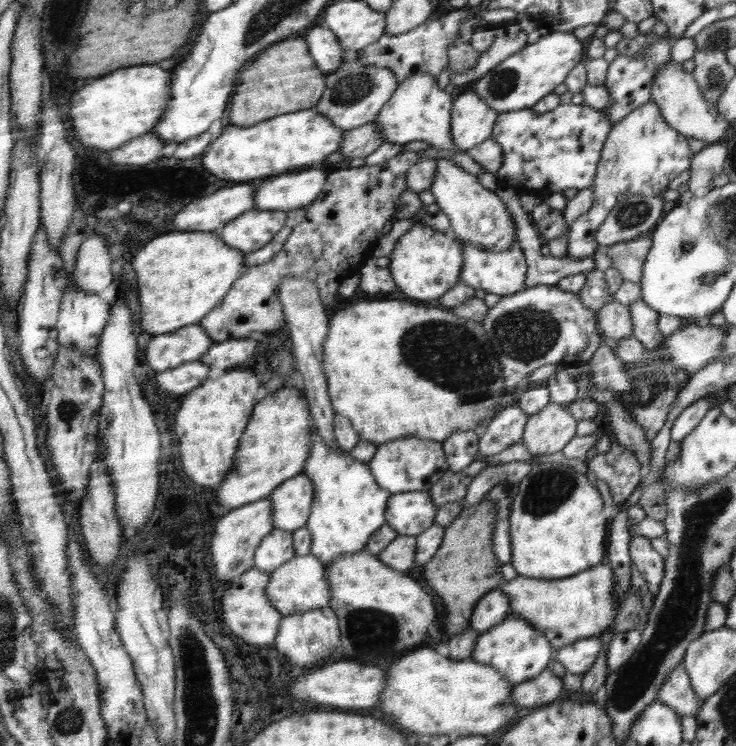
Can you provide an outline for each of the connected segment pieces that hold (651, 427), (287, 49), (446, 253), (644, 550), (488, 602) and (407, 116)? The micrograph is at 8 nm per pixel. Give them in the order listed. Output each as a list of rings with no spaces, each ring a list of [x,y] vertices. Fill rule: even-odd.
[[[664,386],[664,390],[656,398],[650,399],[648,405],[640,407],[640,410],[633,414],[633,418],[646,431],[646,434],[644,434],[646,441],[652,442],[652,439],[656,438],[658,431],[664,427],[664,422],[668,419],[670,405],[674,403],[680,389],[682,388]]]
[[[304,36],[268,46],[262,58],[256,58],[250,70],[242,70],[242,78],[230,100],[230,124],[252,126],[270,118],[308,110],[317,105],[327,87],[326,73],[314,62]]]
[[[423,221],[400,237],[388,258],[390,258],[388,268],[397,288],[411,300],[440,299],[462,282],[461,272],[465,264],[463,246],[450,232],[434,230],[430,226],[425,226]]]
[[[631,532],[629,557],[656,597],[665,574],[664,557],[652,548],[650,539],[636,532]]]
[[[500,588],[491,590],[477,602],[469,627],[480,634],[485,633],[506,619],[509,610],[510,597],[508,597],[508,593],[504,593]]]
[[[420,71],[399,84],[390,101],[372,123],[378,131],[384,133],[384,142],[406,144],[413,140],[424,140],[430,143],[429,146],[456,154],[459,148],[453,140],[452,100],[452,93],[444,92],[434,75]]]

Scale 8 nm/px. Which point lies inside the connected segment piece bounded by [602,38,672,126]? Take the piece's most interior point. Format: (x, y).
(629, 79)

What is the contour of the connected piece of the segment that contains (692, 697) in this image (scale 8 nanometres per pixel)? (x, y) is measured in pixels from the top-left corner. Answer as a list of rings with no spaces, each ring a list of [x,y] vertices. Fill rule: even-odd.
[[[683,664],[673,670],[657,696],[658,701],[672,707],[677,714],[692,717],[696,717],[700,713],[705,702],[694,693],[694,689],[690,685],[690,677]]]

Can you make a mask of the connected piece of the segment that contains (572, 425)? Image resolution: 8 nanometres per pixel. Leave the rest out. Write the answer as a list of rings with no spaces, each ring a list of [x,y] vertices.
[[[550,401],[538,414],[529,416],[522,441],[527,446],[528,451],[534,456],[560,452],[560,450],[564,449],[577,436],[577,421],[572,412],[568,410],[568,407]]]

